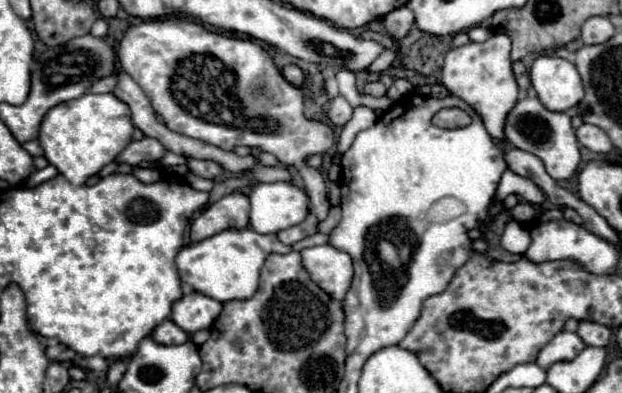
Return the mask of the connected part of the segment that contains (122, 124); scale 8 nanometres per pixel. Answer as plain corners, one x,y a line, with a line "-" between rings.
89,92
49,110
41,122
39,142
49,164
53,164
71,184
81,186
129,146
133,128
131,110
125,102
121,102
115,94

